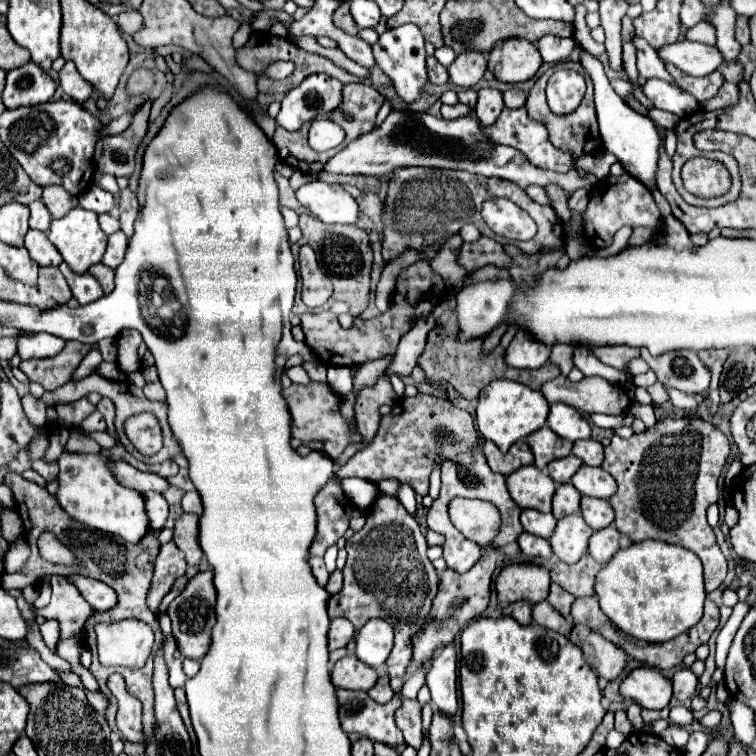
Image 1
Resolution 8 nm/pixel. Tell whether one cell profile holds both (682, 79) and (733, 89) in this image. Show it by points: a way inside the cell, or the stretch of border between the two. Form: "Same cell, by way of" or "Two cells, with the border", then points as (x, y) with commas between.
Two cells, with the border (701, 106), (705, 102), (707, 102), (707, 100), (714, 98), (719, 93), (719, 90), (721, 90), (721, 88), (723, 87), (723, 84), (726, 82)

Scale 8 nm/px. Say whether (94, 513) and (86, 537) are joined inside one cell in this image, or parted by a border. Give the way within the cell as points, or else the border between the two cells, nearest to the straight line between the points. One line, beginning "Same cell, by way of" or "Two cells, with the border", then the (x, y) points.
Two cells, with the border (57, 500), (59, 506), (73, 520), (95, 530), (100, 530), (102, 533), (106, 532), (107, 534), (120, 536), (127, 542)

